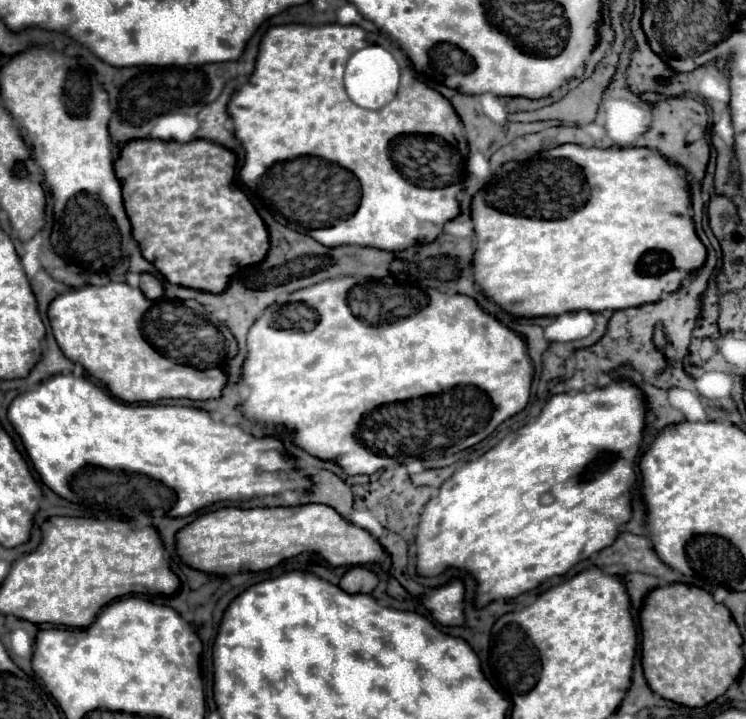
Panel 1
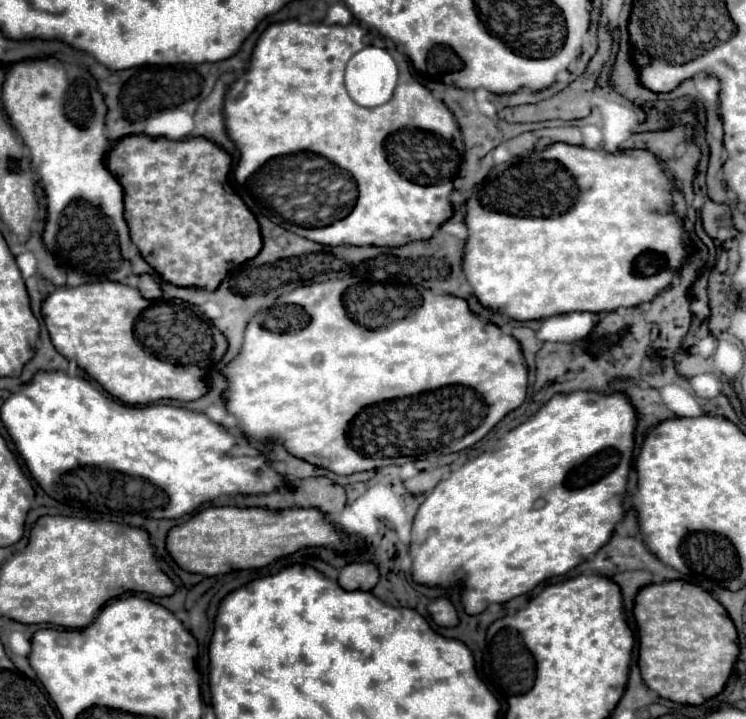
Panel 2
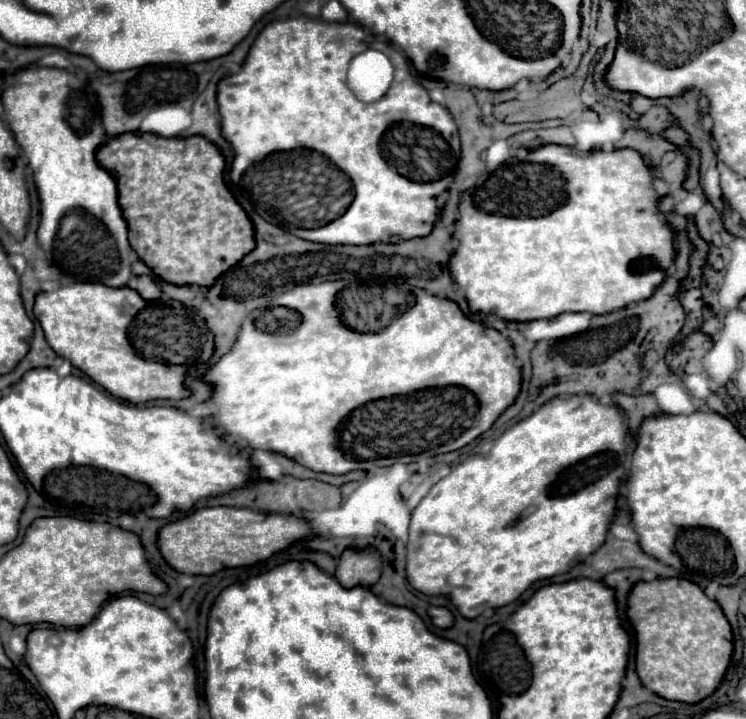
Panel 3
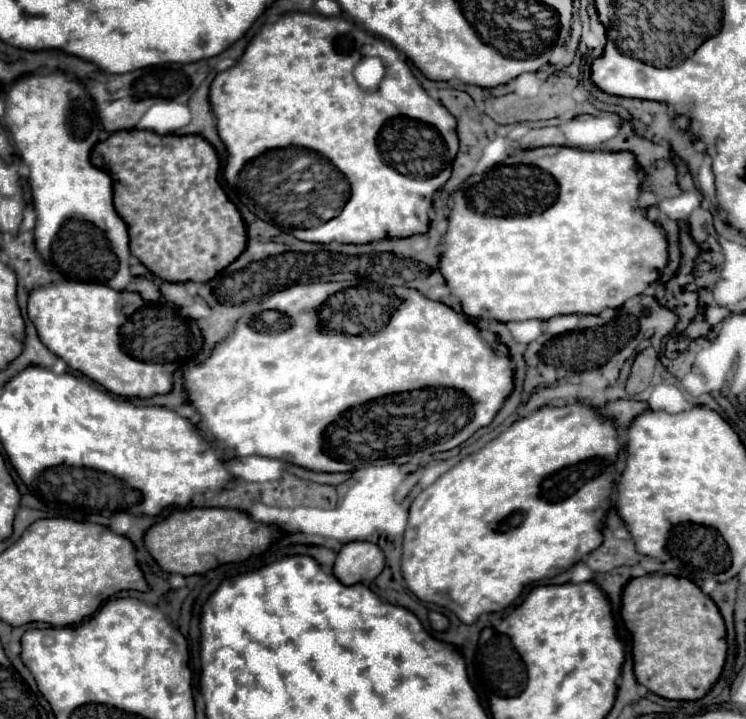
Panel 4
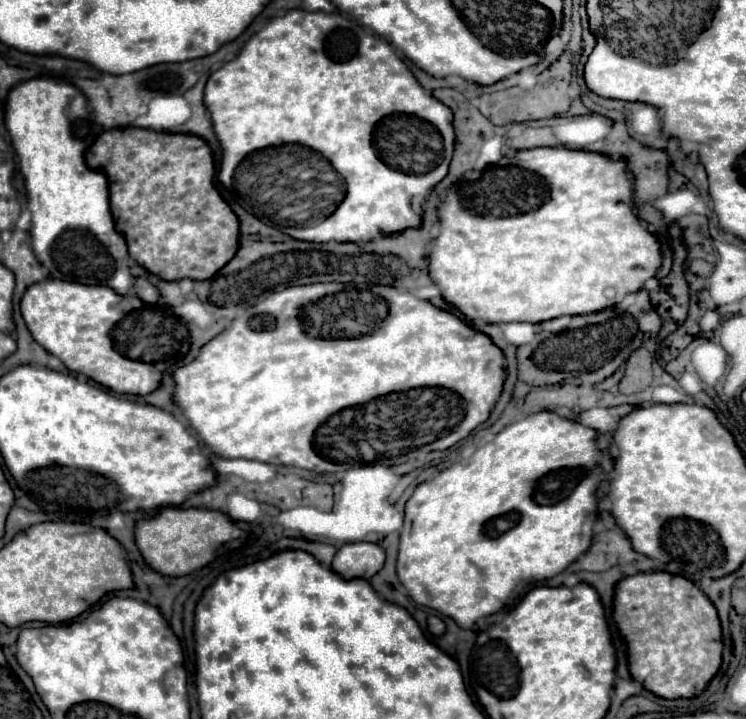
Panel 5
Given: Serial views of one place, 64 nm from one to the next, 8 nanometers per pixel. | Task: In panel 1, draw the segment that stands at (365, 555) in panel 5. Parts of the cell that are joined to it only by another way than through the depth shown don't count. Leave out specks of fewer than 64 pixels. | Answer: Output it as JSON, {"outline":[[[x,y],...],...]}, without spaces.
{"outline":[[[352,566],[350,570],[346,570],[346,574],[340,580],[340,588],[350,592],[350,594],[370,594],[378,584],[378,576],[364,568],[364,566]]]}

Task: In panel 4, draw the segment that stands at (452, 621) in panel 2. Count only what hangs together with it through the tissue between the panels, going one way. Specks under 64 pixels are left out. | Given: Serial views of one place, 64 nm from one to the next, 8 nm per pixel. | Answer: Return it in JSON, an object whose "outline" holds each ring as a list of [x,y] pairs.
{"outline":[[[430,612],[428,614],[430,618],[430,626],[434,632],[444,632],[448,628],[448,618],[444,614],[438,614],[438,612]]]}

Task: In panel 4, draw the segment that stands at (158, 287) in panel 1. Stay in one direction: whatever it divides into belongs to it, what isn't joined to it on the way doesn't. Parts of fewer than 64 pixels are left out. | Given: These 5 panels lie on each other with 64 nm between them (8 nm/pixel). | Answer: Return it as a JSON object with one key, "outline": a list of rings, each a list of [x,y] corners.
{"outline":[[[134,278],[130,290],[138,292],[138,294],[140,294],[144,300],[148,300],[148,302],[158,302],[160,296],[162,296],[160,290],[156,288],[156,284],[154,284],[152,280],[148,280],[148,278]]]}

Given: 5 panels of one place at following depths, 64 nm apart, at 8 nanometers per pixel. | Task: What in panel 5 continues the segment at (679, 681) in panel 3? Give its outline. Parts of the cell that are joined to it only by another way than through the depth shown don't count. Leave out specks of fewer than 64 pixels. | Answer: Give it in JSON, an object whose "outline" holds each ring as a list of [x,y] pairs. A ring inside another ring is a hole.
{"outline":[[[640,572],[634,576],[624,576],[614,590],[614,612],[612,618],[628,644],[628,662],[630,674],[636,682],[660,698],[692,698],[698,696],[710,678],[718,672],[722,662],[722,628],[712,602],[686,578],[670,572]],[[702,622],[708,622],[702,624]],[[696,626],[700,626],[696,630]],[[686,644],[692,644],[686,648]],[[682,660],[692,660],[692,666],[686,666]]]}

